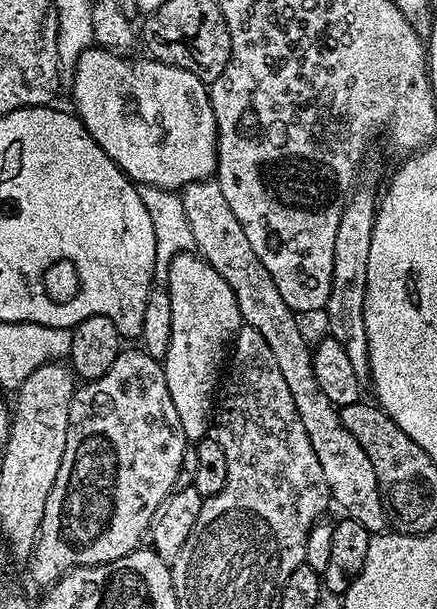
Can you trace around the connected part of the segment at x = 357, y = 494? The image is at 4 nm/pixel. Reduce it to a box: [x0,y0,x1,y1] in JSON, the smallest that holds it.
[179,180,389,532]

